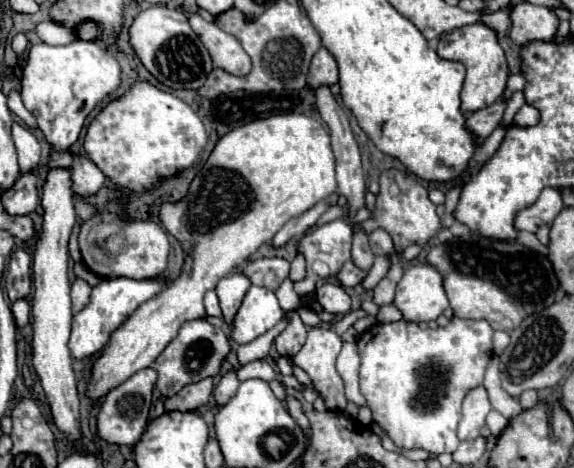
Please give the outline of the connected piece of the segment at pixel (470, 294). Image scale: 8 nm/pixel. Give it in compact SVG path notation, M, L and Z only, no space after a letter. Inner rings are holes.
M470 233L466 237L456 237L448 243L434 243L426 255L426 261L438 271L444 271L444 291L448 295L450 307L454 309L454 317L486 319L494 329L500 331L512 331L522 323L524 317L552 305L558 291L558 281L546 255L540 255L516 241L496 241Z

